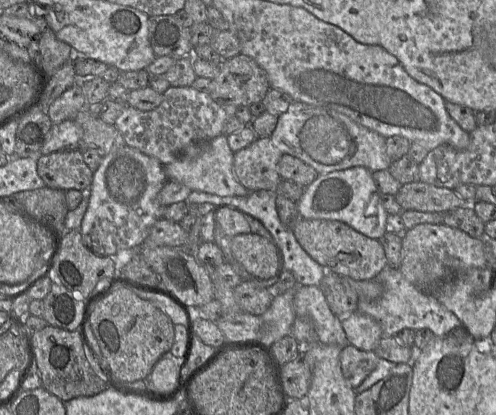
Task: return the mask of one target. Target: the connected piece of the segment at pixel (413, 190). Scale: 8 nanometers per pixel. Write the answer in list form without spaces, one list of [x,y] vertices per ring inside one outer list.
[[[422,181],[403,184],[395,198],[402,210],[422,212],[444,213],[467,204],[453,189],[437,187]]]

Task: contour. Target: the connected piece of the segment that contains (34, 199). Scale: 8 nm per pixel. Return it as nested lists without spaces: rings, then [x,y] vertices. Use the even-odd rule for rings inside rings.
[[[44,186],[35,190],[27,190],[14,194],[16,202],[35,220],[39,221],[52,231],[60,232],[65,230],[65,216],[68,212],[66,205],[65,191]]]

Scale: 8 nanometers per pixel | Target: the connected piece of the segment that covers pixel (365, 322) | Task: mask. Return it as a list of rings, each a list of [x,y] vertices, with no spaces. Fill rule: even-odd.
[[[359,311],[343,319],[341,324],[349,344],[363,351],[375,351],[383,338],[379,322]]]

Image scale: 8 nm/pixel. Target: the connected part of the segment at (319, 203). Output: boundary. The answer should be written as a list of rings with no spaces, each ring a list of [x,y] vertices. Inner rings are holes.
[[[355,166],[318,175],[297,202],[299,216],[304,219],[341,221],[370,238],[379,239],[387,232],[389,213],[383,206],[381,192],[372,173],[366,167]]]

